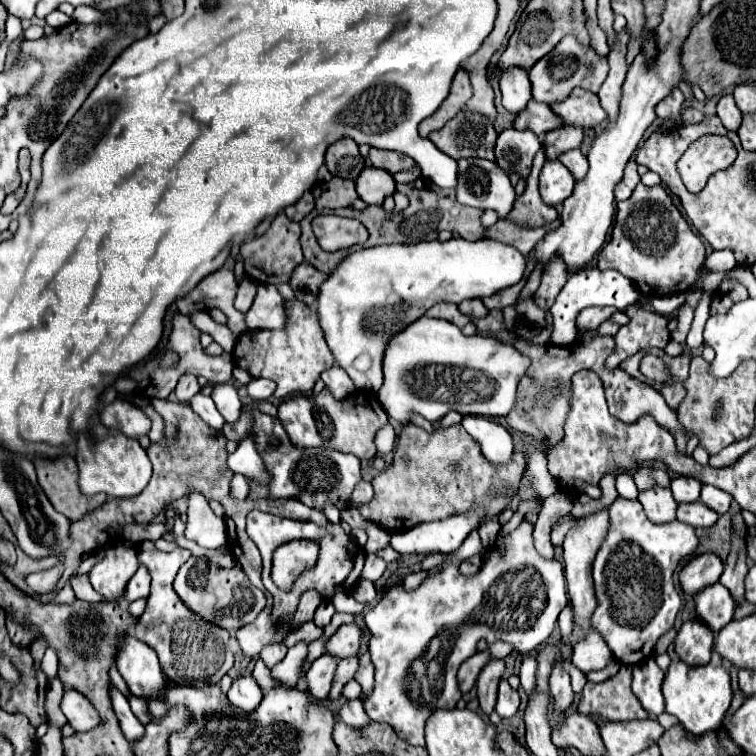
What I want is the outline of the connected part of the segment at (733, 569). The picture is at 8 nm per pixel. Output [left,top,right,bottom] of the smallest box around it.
[719,529,749,605]

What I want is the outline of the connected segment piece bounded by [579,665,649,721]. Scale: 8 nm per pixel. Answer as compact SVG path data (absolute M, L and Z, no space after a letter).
M621 665L615 677L603 683L587 683L583 689L583 699L579 701L579 713L599 715L609 721L647 719L649 713L631 691L631 679L631 667Z

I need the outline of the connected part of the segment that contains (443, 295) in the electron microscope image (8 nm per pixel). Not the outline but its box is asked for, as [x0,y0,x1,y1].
[317,237,525,391]

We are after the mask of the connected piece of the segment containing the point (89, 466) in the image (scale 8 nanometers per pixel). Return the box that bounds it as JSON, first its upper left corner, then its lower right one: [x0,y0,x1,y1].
[77,423,151,497]

